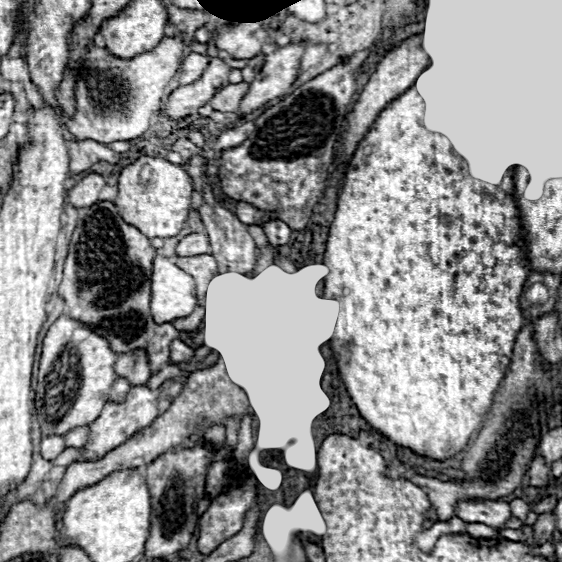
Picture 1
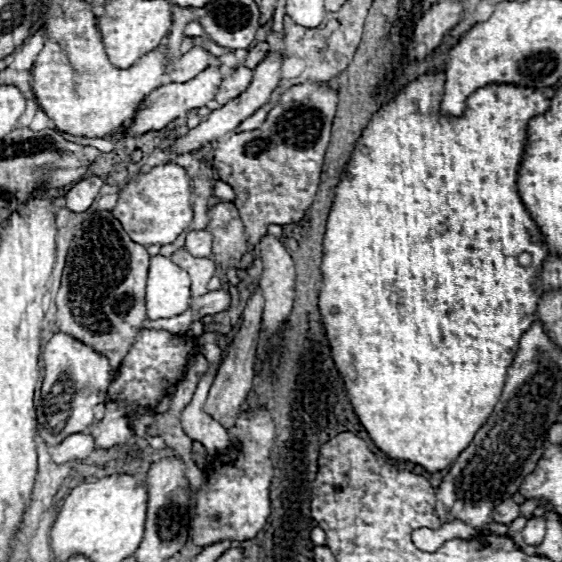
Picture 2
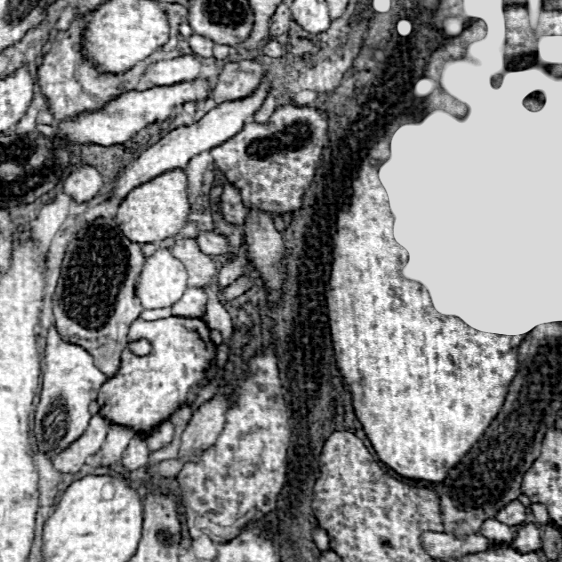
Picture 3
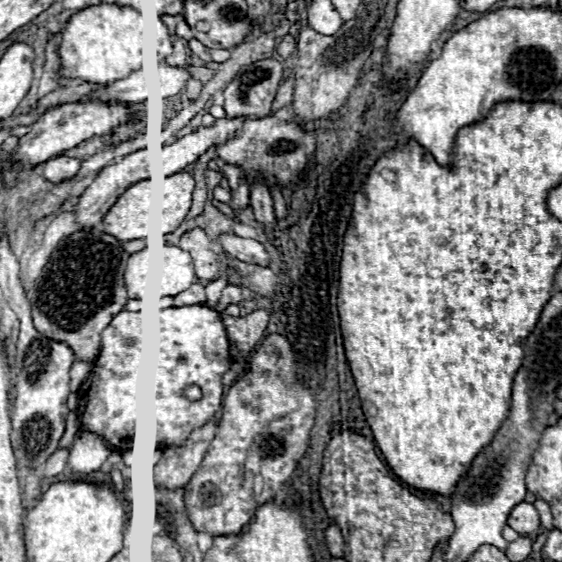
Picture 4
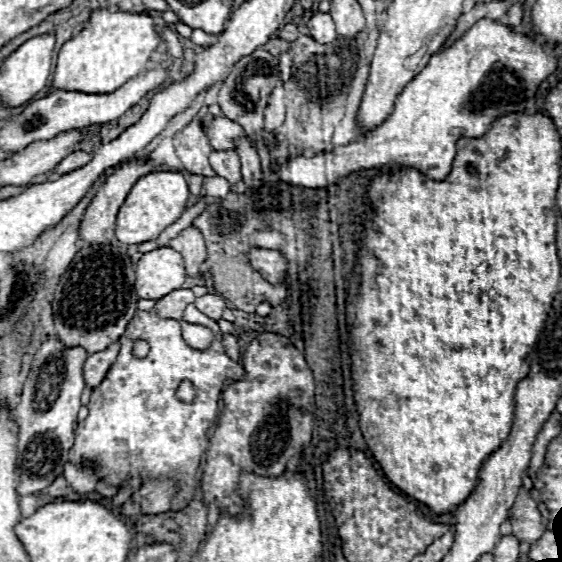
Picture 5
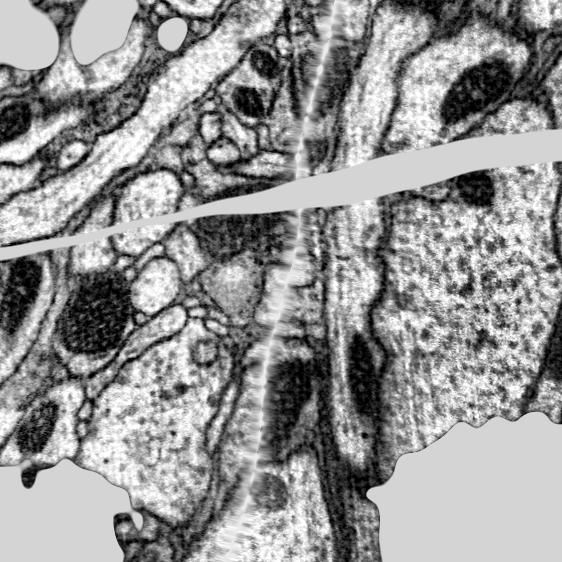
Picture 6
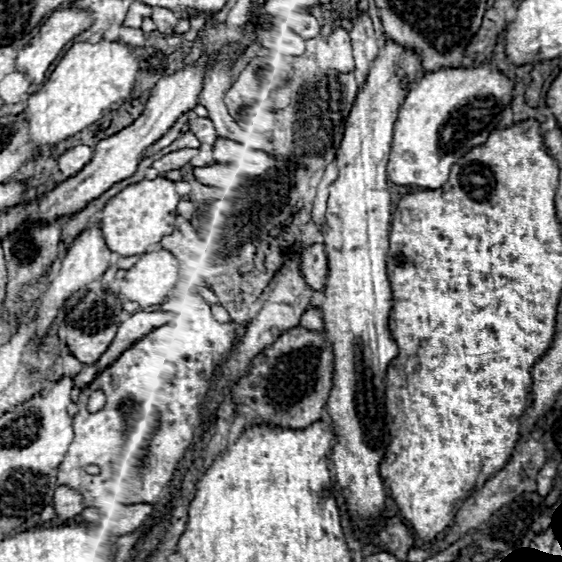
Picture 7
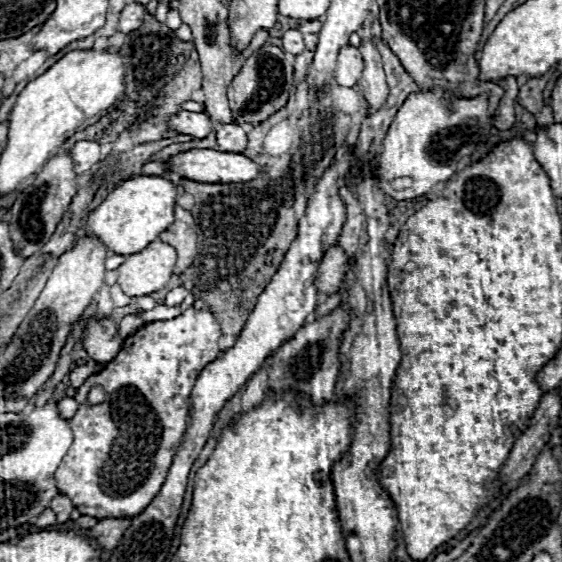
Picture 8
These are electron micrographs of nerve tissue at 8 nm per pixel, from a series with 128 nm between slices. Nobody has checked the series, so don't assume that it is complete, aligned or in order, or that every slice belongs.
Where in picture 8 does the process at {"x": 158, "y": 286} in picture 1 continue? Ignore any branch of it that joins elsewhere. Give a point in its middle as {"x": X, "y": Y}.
{"x": 142, "y": 274}

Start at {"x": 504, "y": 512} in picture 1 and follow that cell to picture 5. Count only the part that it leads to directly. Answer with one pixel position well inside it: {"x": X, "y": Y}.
{"x": 528, "y": 527}

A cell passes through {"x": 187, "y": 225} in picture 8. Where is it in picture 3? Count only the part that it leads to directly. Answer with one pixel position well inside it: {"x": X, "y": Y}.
{"x": 202, "y": 270}

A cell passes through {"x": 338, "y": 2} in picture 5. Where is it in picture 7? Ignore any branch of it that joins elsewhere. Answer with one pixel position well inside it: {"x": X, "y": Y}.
{"x": 366, "y": 48}

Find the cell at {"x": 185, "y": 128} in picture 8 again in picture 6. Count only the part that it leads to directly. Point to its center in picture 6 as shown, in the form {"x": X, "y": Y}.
{"x": 210, "y": 127}

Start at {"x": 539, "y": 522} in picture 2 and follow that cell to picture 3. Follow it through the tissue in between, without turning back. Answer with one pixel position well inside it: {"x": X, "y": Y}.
{"x": 528, "y": 539}

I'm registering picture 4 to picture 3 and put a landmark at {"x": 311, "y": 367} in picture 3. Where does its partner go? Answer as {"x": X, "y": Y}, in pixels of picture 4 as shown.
{"x": 319, "y": 365}

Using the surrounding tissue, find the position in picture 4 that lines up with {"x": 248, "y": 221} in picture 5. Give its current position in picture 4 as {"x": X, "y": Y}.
{"x": 252, "y": 219}

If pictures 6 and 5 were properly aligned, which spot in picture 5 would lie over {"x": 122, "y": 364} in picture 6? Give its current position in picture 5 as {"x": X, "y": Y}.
{"x": 121, "y": 344}

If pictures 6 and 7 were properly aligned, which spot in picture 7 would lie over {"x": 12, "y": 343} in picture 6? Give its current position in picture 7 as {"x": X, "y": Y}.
{"x": 9, "y": 325}

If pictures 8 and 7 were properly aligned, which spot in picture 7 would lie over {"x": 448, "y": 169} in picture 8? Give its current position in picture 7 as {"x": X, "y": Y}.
{"x": 450, "y": 164}

